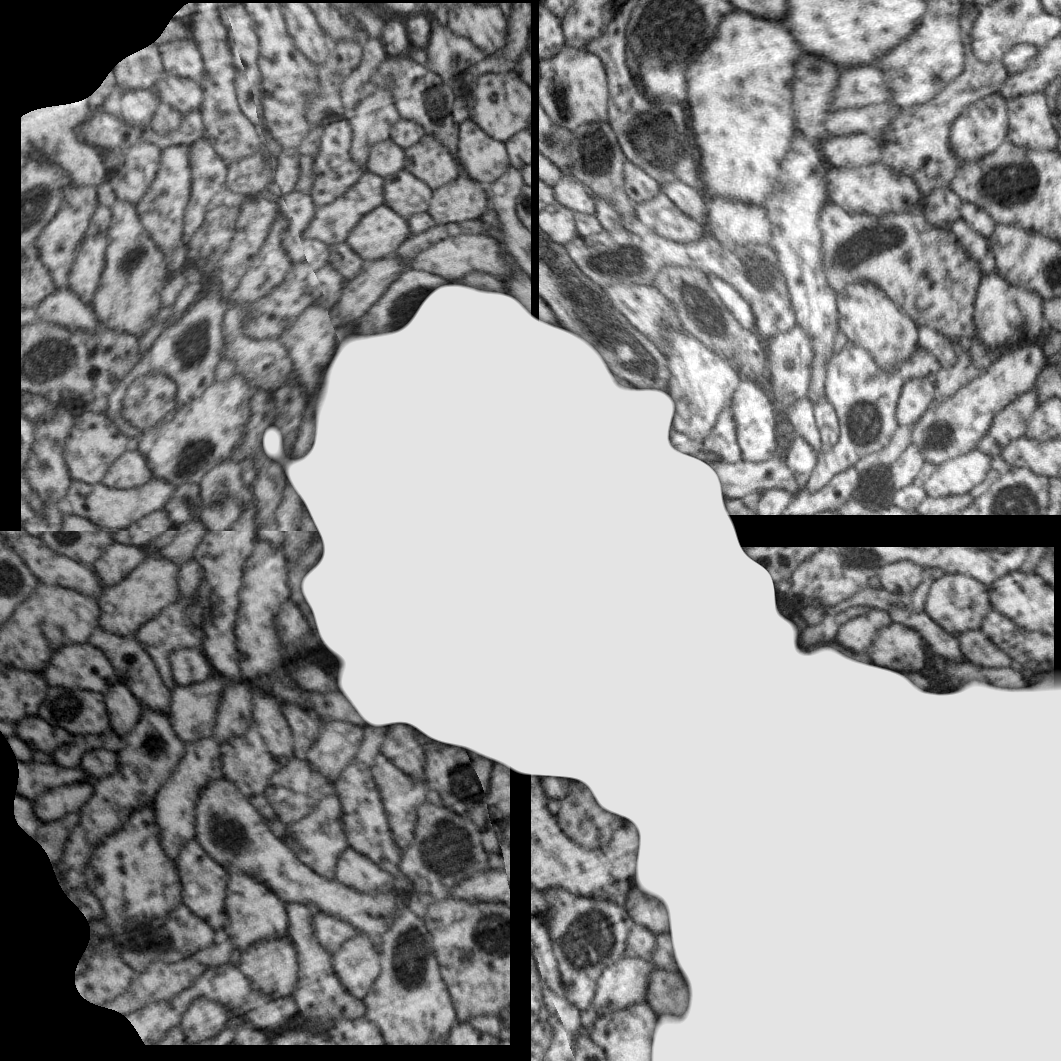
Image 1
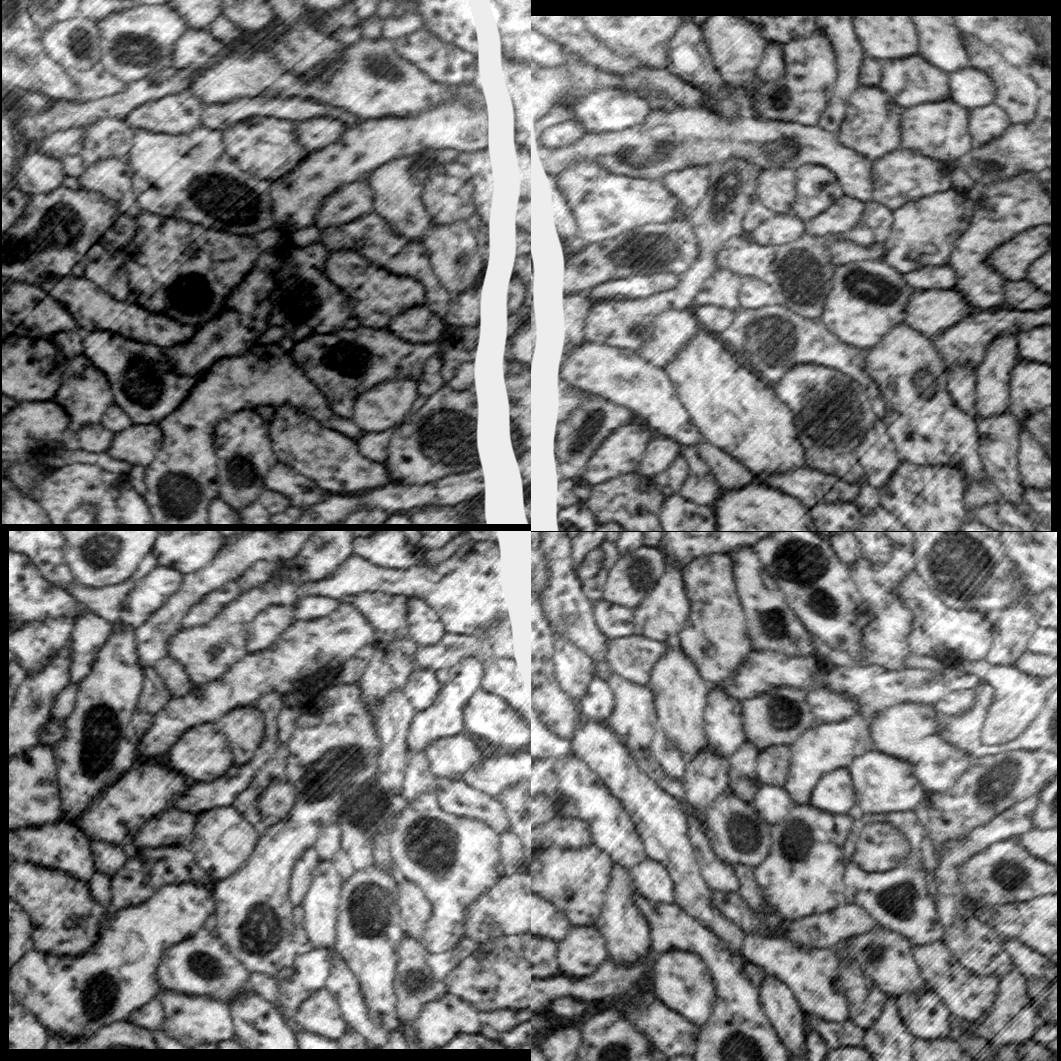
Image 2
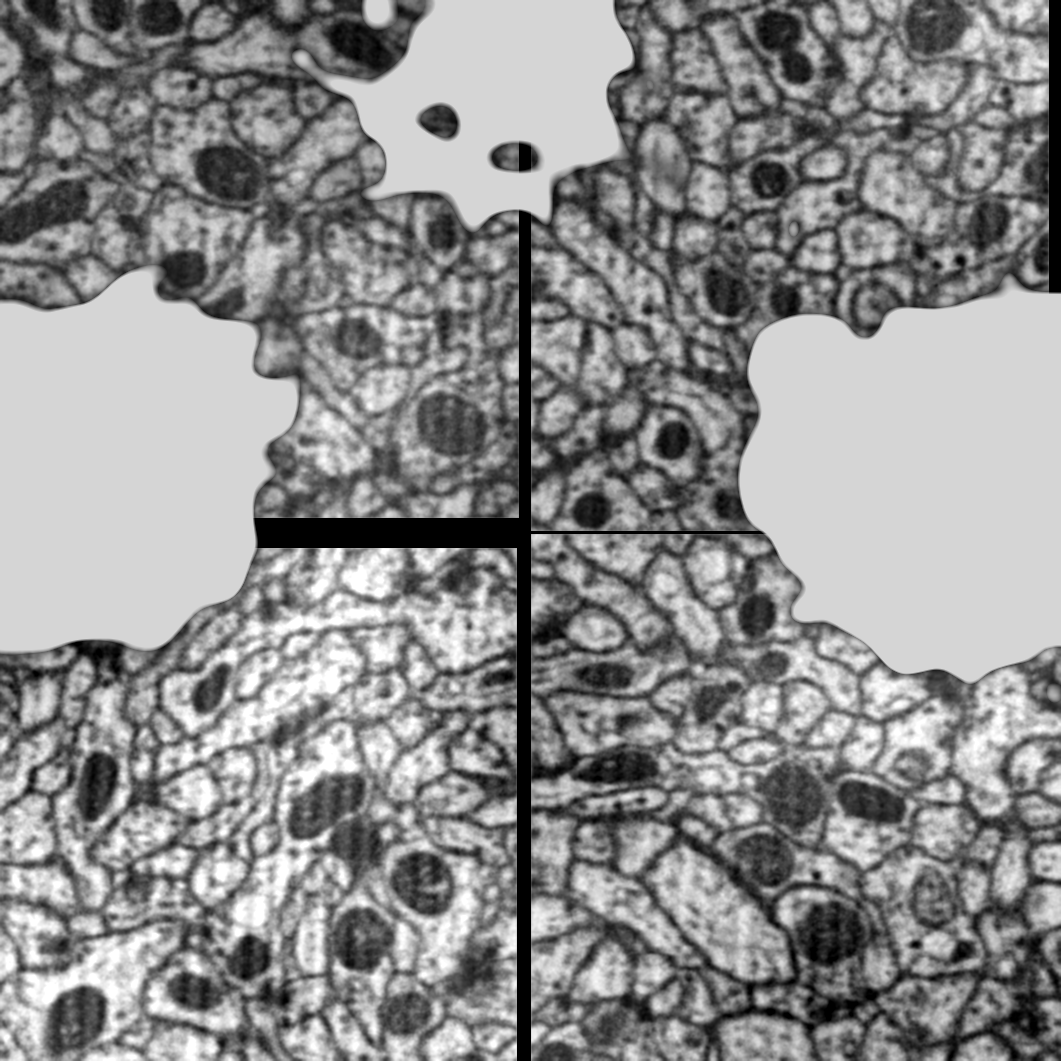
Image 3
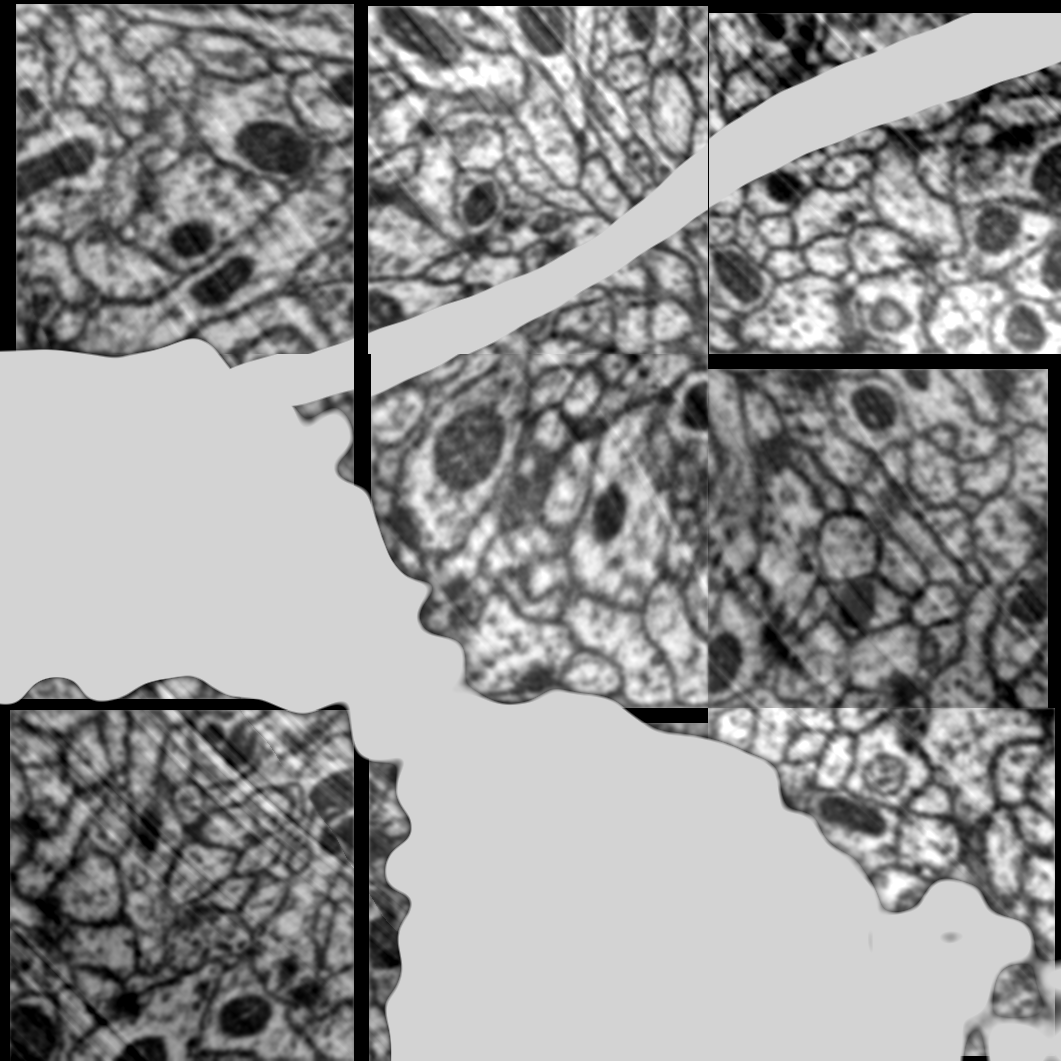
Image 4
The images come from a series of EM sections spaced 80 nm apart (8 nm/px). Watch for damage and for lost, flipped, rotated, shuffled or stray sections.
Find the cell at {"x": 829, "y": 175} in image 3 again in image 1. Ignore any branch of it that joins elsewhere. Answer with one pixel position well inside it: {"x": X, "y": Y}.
{"x": 77, "y": 529}

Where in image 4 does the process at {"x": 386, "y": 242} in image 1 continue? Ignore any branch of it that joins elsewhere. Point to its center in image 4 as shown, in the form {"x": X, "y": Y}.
{"x": 849, "y": 548}

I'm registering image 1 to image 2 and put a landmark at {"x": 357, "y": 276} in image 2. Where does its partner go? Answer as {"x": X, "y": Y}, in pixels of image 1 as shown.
{"x": 398, "y": 820}

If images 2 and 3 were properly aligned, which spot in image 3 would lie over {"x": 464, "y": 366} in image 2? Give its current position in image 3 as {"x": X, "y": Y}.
{"x": 458, "y": 348}

